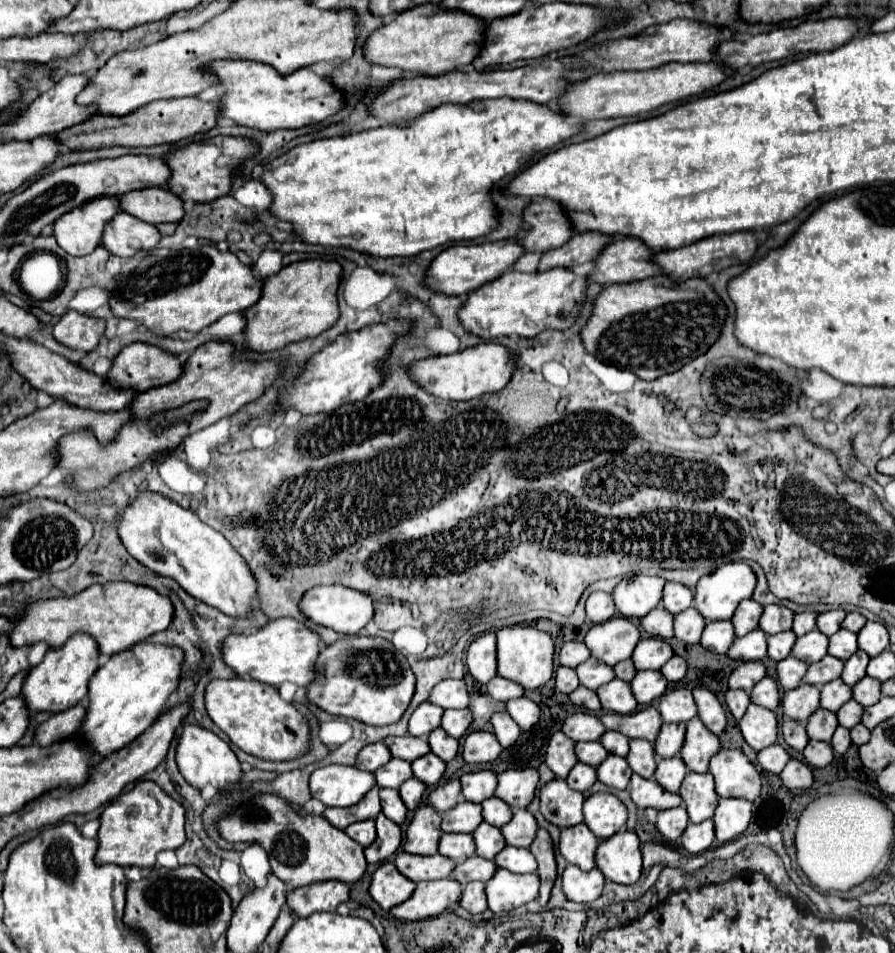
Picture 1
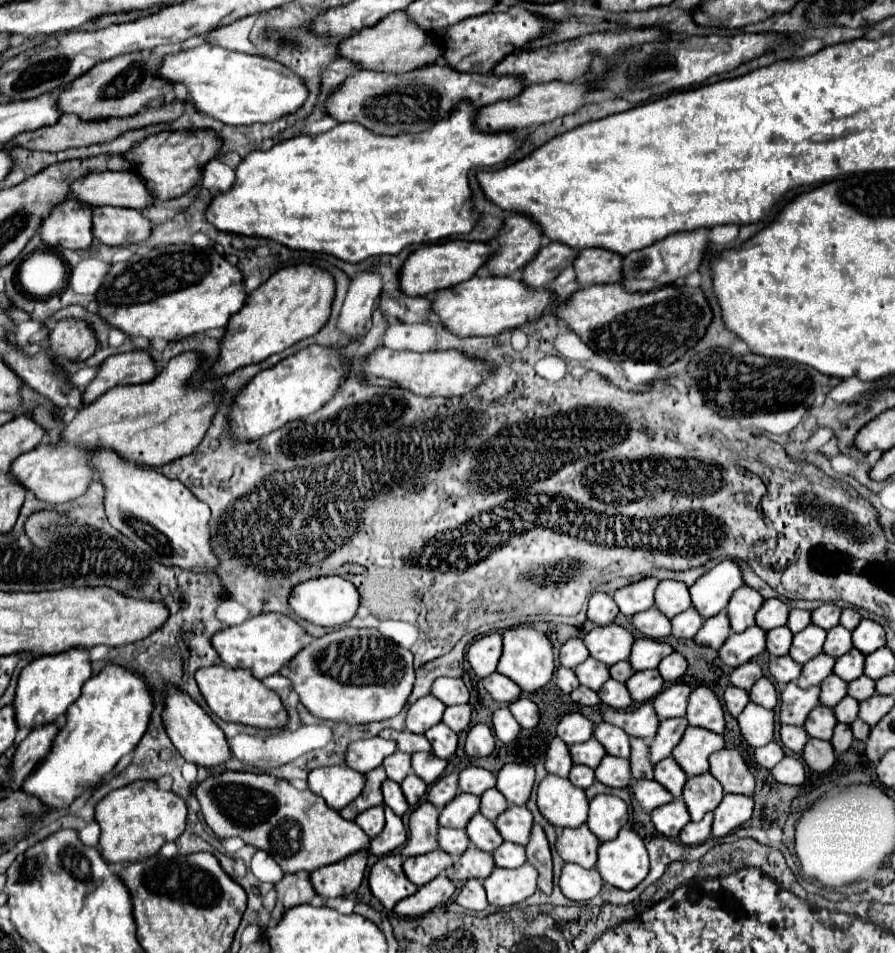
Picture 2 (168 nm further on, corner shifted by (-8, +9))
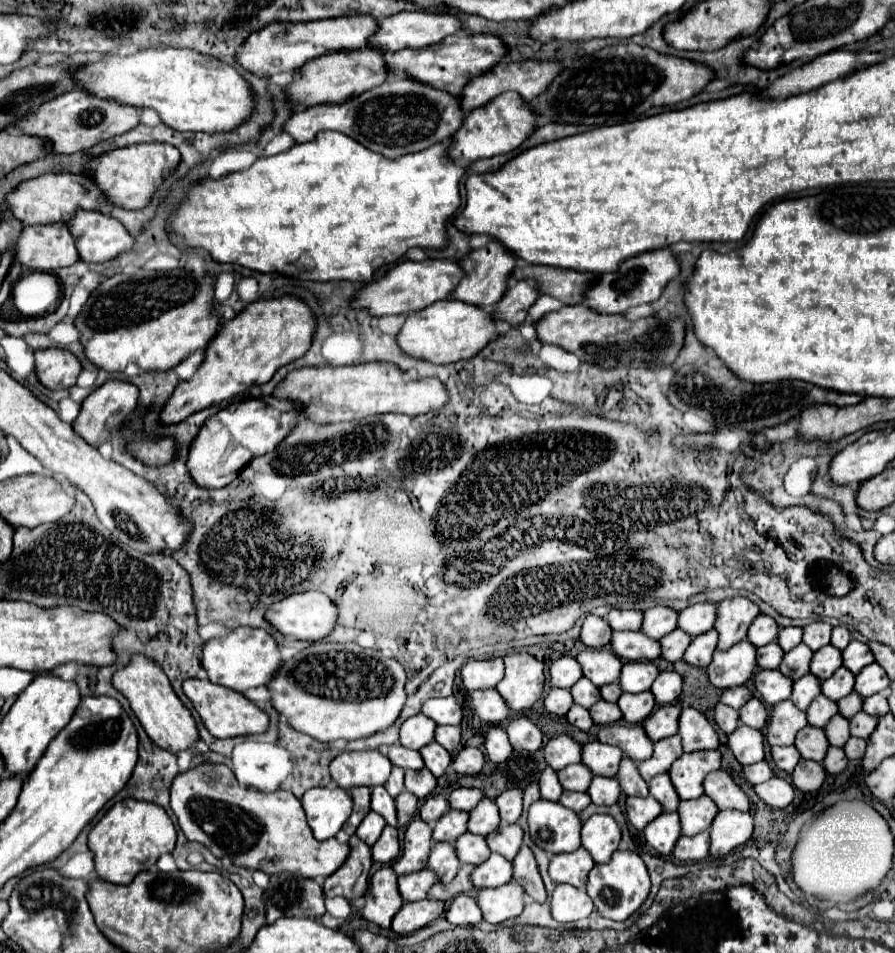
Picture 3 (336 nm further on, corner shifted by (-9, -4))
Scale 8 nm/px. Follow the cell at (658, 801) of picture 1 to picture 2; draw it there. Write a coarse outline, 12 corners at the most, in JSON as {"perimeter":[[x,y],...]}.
{"perimeter":[[636,780],[632,792],[648,812],[674,800],[656,780]]}

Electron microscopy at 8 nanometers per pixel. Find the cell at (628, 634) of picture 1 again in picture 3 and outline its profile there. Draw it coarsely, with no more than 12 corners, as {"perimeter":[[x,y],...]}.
{"perimeter":[[611,649],[575,657],[595,687],[615,683],[623,663]]}

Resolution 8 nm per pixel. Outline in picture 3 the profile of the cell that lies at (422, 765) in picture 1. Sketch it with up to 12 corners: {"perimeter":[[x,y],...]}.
{"perimeter":[[427,769],[405,771],[405,789],[425,799],[437,779]]}

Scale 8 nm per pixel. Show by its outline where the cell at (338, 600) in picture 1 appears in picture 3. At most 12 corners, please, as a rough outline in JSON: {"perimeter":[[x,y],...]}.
{"perimeter":[[319,591],[293,593],[267,609],[283,637],[321,641],[337,609]]}

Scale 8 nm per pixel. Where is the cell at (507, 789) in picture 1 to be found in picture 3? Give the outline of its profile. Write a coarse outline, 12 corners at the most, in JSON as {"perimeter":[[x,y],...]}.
{"perimeter":[[507,789],[495,799],[501,821],[517,823],[523,793]]}

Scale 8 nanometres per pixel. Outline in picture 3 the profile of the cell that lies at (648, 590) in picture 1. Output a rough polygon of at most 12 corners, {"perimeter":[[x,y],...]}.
{"perimeter":[[619,611],[607,613],[613,631],[637,631],[643,613]]}

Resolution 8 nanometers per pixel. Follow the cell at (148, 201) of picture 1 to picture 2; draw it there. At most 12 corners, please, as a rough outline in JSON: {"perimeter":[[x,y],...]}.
{"perimeter":[[134,172],[88,174],[80,202],[144,210],[156,200]]}

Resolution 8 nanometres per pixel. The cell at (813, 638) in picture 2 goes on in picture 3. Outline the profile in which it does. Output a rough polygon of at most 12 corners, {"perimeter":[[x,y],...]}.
{"perimeter":[[805,643],[783,655],[779,671],[797,681],[809,671],[813,651]]}

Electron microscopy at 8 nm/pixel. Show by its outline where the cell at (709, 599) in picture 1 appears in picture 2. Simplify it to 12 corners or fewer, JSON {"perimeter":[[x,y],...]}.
{"perimeter":[[722,560],[690,586],[704,618],[726,610],[742,568]]}

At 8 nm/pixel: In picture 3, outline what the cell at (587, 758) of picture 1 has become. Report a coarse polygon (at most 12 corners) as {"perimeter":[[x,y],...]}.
{"perimeter":[[583,763],[561,769],[565,791],[587,791],[593,773]]}

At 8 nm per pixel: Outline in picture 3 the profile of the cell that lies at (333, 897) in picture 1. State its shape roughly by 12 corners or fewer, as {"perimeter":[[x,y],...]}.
{"perimeter":[[349,839],[345,863],[325,879],[325,897],[363,897],[371,849]]}

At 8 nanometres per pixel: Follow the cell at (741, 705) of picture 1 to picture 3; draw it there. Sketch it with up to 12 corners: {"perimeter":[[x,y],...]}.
{"perimeter":[[719,703],[715,723],[723,733],[733,733],[739,723],[735,709]]}

